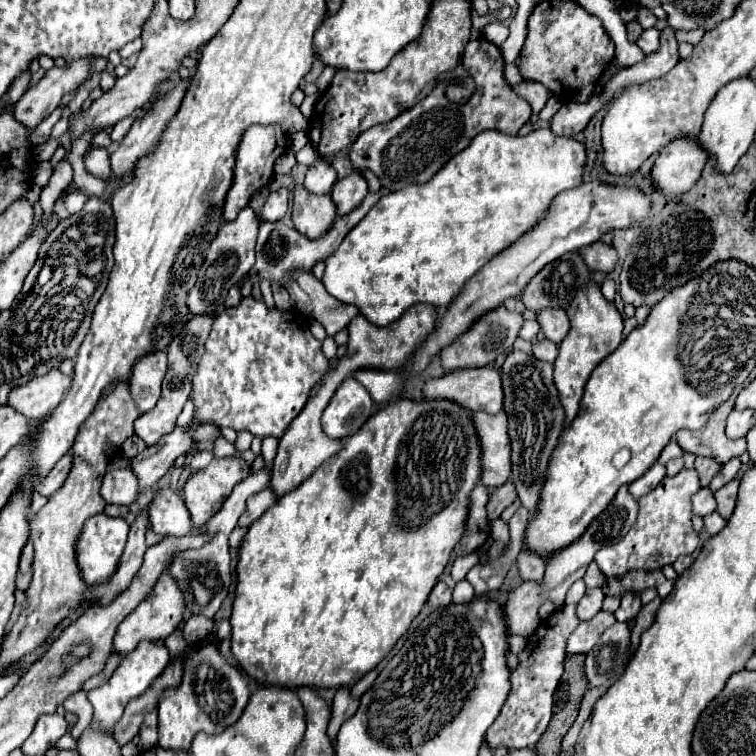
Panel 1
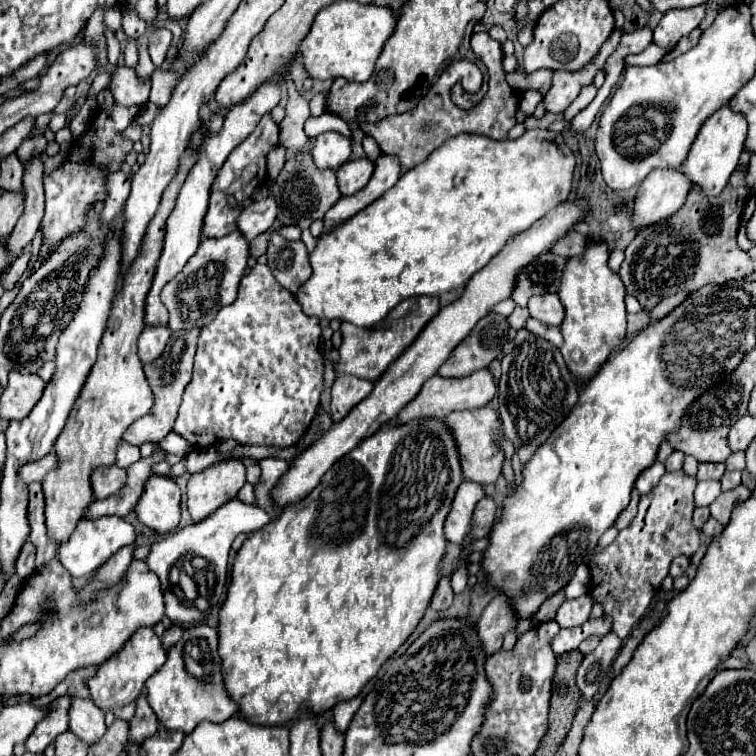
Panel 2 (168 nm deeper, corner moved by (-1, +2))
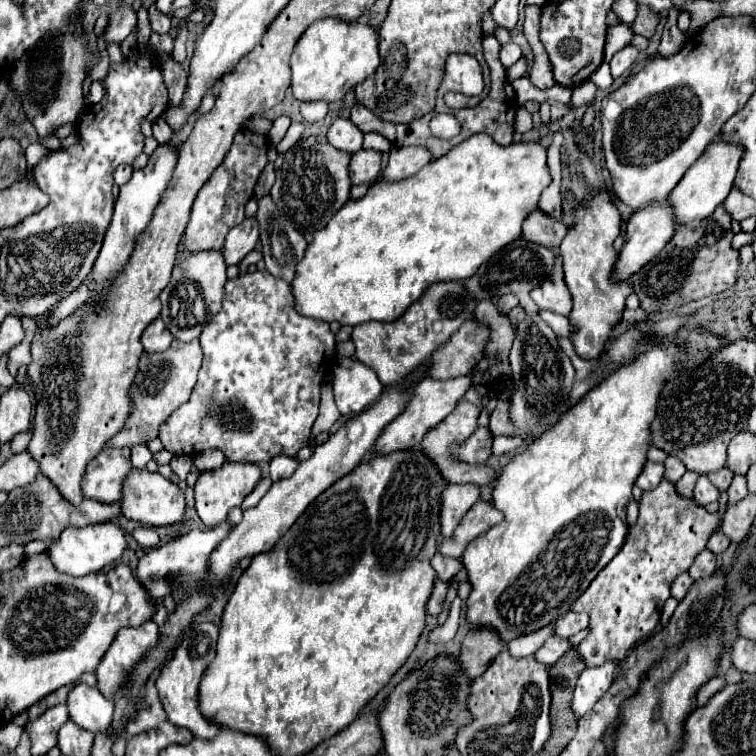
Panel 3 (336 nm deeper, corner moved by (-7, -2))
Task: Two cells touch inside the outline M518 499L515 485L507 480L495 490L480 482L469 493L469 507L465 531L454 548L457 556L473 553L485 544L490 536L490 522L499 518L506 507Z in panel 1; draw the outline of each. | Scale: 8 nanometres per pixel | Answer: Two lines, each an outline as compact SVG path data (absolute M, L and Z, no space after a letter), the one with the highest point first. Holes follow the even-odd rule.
M507 480L495 490L490 491L490 497L487 503L487 518L489 522L499 518L506 507L509 507L518 499L515 485L511 480Z
M480 482L469 493L469 507L465 521L465 531L454 548L457 556L473 553L485 544L490 536L490 522L487 518L487 503L490 490Z

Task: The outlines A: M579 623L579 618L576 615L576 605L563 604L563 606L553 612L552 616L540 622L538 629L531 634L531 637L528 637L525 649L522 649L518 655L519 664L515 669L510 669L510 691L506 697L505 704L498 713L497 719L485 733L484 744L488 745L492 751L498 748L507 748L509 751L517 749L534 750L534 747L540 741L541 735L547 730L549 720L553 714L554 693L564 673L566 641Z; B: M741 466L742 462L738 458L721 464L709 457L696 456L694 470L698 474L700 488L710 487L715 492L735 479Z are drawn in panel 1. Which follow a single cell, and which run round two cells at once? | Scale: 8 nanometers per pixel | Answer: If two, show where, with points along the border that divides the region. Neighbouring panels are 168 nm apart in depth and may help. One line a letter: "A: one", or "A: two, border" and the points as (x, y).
A: one
B: two, border (722, 464), (719, 471), (708, 484), (709, 486)

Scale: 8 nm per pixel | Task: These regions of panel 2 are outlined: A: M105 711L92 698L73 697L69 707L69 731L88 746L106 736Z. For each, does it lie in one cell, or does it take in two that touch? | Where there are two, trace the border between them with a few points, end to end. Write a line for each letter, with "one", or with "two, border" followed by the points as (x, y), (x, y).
A: one

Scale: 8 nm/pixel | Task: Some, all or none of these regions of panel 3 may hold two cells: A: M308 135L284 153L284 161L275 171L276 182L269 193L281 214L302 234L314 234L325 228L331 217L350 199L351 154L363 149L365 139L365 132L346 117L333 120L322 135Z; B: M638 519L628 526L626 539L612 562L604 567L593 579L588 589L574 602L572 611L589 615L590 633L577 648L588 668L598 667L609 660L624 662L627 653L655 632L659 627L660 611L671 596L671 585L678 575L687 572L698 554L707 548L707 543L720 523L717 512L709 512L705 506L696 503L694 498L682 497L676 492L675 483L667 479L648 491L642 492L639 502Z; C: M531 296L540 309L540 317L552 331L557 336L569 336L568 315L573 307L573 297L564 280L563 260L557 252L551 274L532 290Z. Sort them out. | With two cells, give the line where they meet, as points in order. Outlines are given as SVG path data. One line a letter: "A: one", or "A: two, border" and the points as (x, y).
A: two, border (325, 131), (327, 140), (333, 146), (350, 154)
B: one
C: two, border (540, 310), (549, 309), (567, 316)

